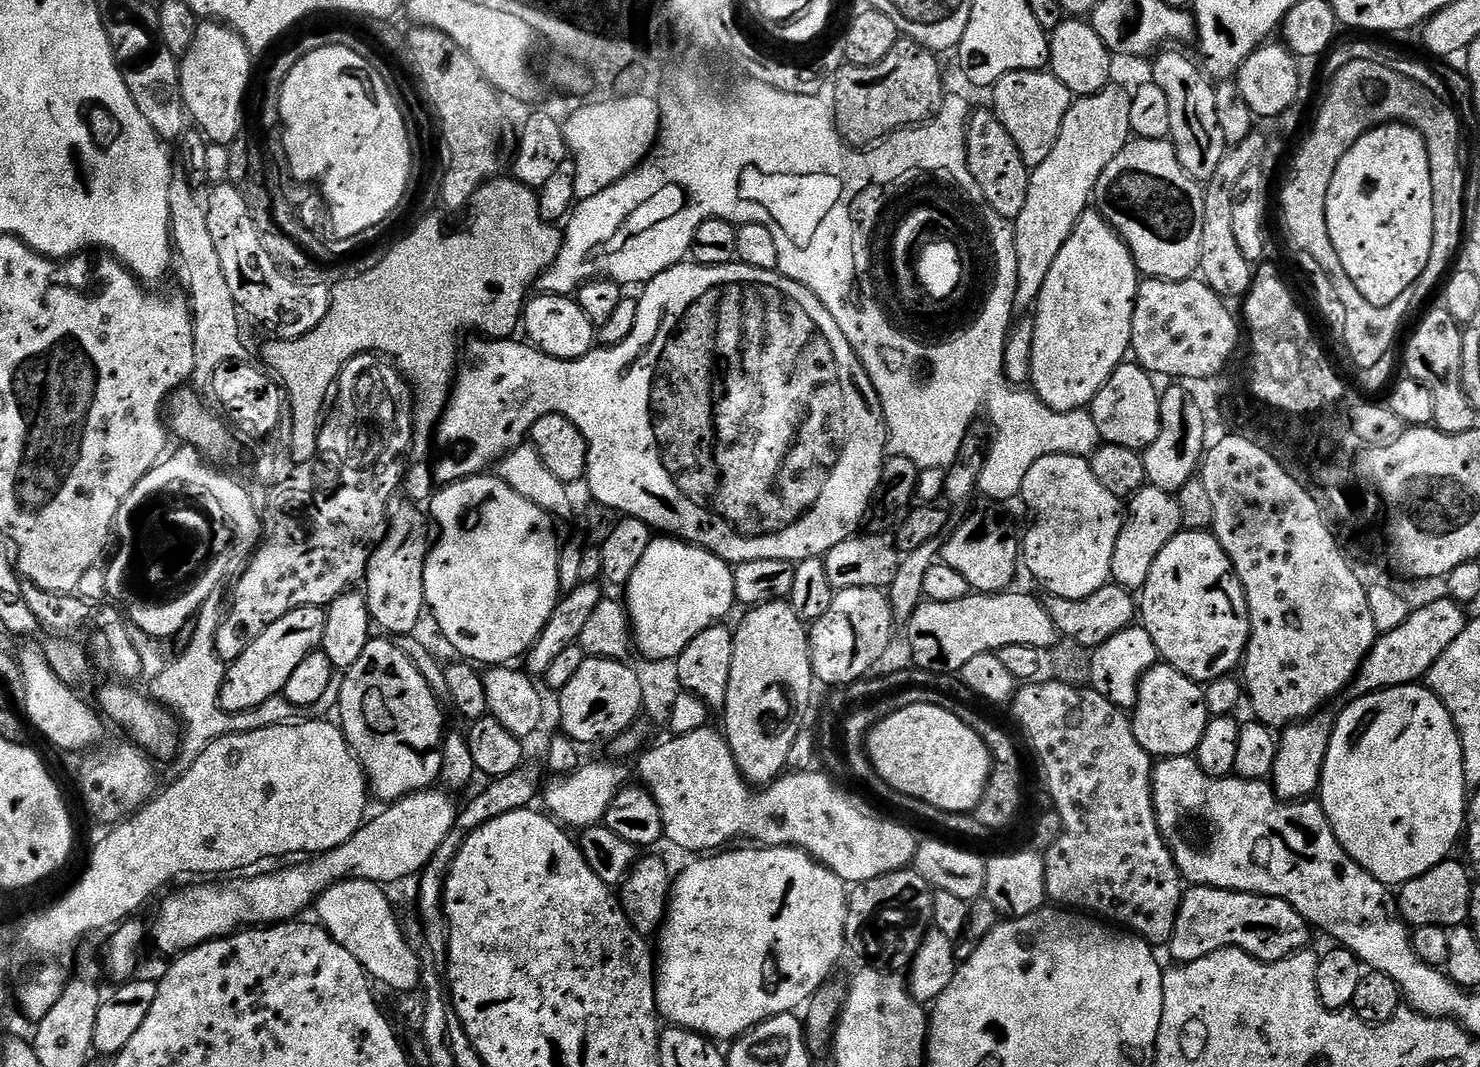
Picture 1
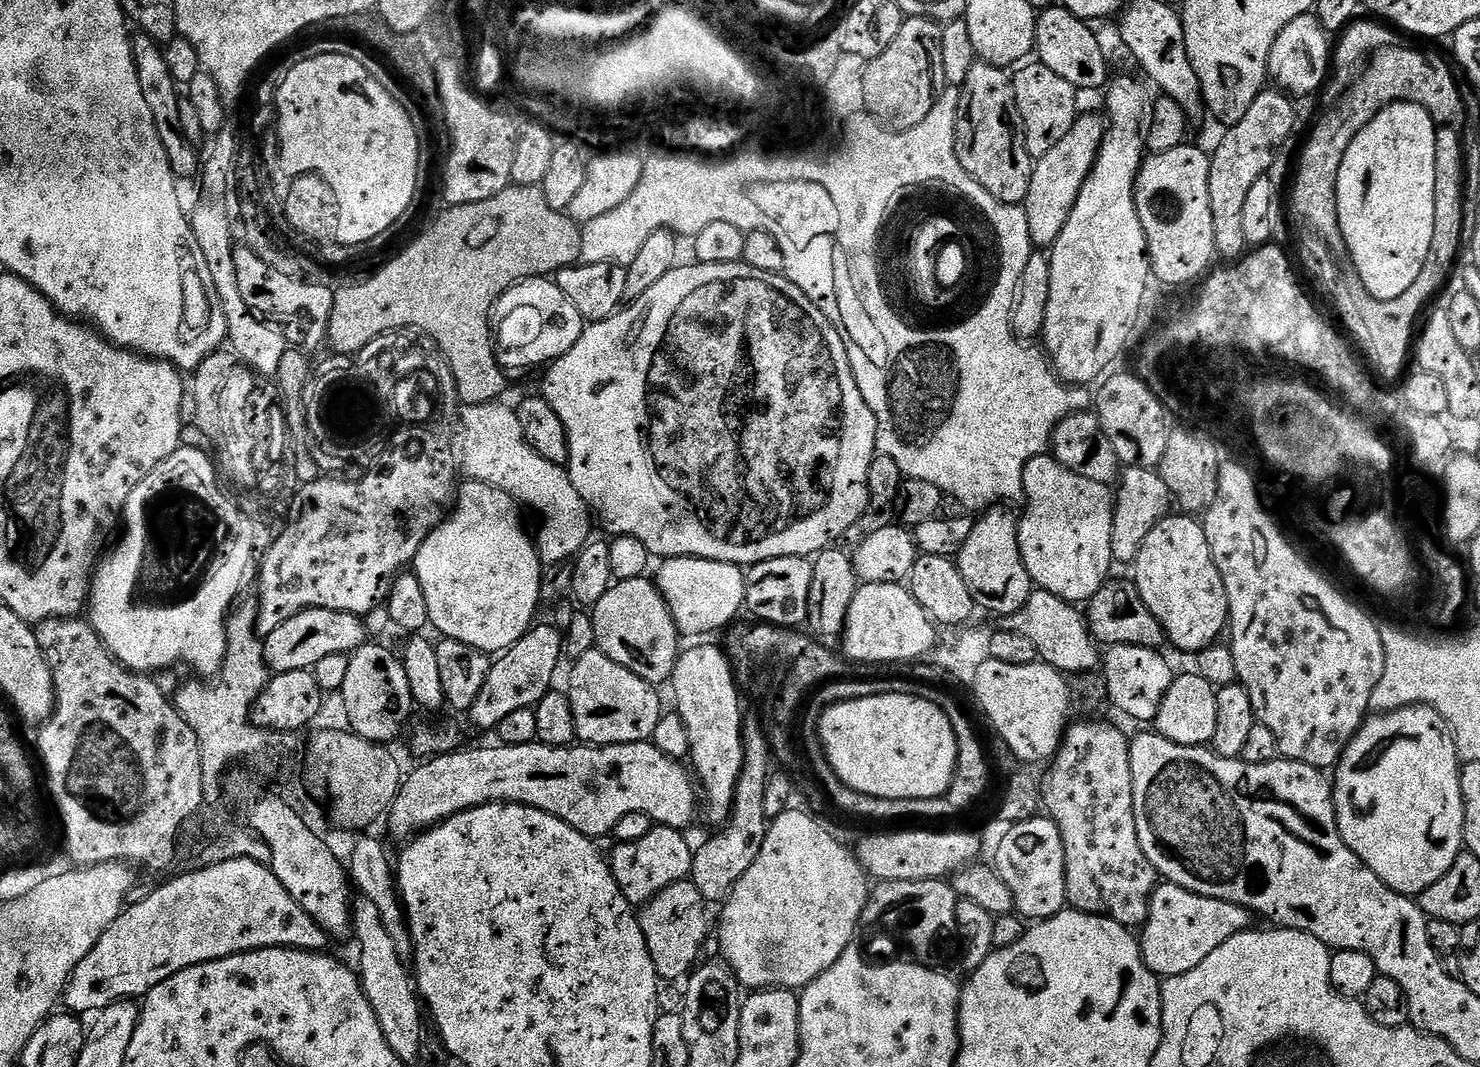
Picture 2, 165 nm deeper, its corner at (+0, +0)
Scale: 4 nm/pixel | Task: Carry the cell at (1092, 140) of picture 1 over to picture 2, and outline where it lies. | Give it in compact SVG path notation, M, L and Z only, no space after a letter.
M1081 113L1061 142L1052 146L1047 154L1039 157L1033 165L1030 190L1024 203L1030 224L1031 240L1035 247L1049 249L1069 220L1070 212L1078 200L1086 178L1096 164L1097 152L1104 140L1105 119L1094 114Z

